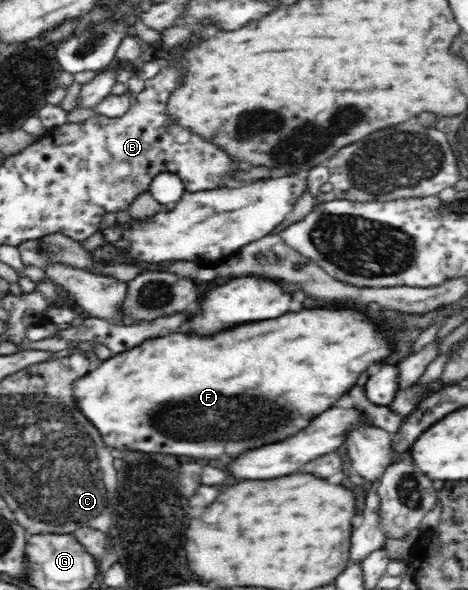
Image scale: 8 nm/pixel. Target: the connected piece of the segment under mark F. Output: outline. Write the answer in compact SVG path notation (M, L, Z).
M328 305L322 309L302 309L300 313L286 313L270 321L256 321L246 327L224 329L222 333L210 337L188 332L188 335L174 333L150 339L134 349L126 350L126 353L114 355L112 359L104 361L98 369L78 379L74 383L74 395L78 407L96 425L96 429L104 433L104 441L112 449L130 447L134 451L144 451L144 453L170 453L170 455L186 455L196 459L220 459L222 455L234 457L234 453L242 453L242 449L254 449L254 445L262 445L262 441L282 441L282 437L290 437L290 433L298 433L298 429L302 429L302 425L306 425L310 417L314 419L314 413L322 413L330 409L342 395L348 395L350 389L356 385L360 373L364 373L374 363L384 363L390 357L390 353L392 353L390 343L386 341L382 331L374 327L368 315L354 309Z

